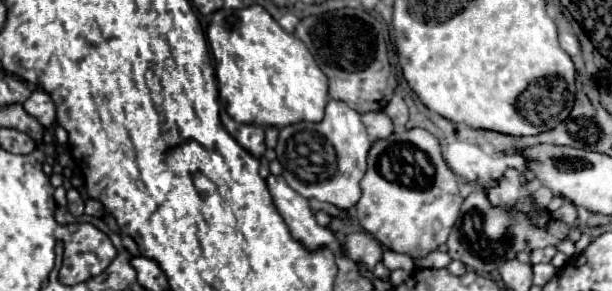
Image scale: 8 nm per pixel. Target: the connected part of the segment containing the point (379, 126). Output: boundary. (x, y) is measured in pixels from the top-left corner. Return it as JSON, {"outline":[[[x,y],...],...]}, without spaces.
{"outline":[[[369,112],[361,118],[371,140],[385,140],[385,136],[393,134],[393,122],[387,118],[385,112]]]}

